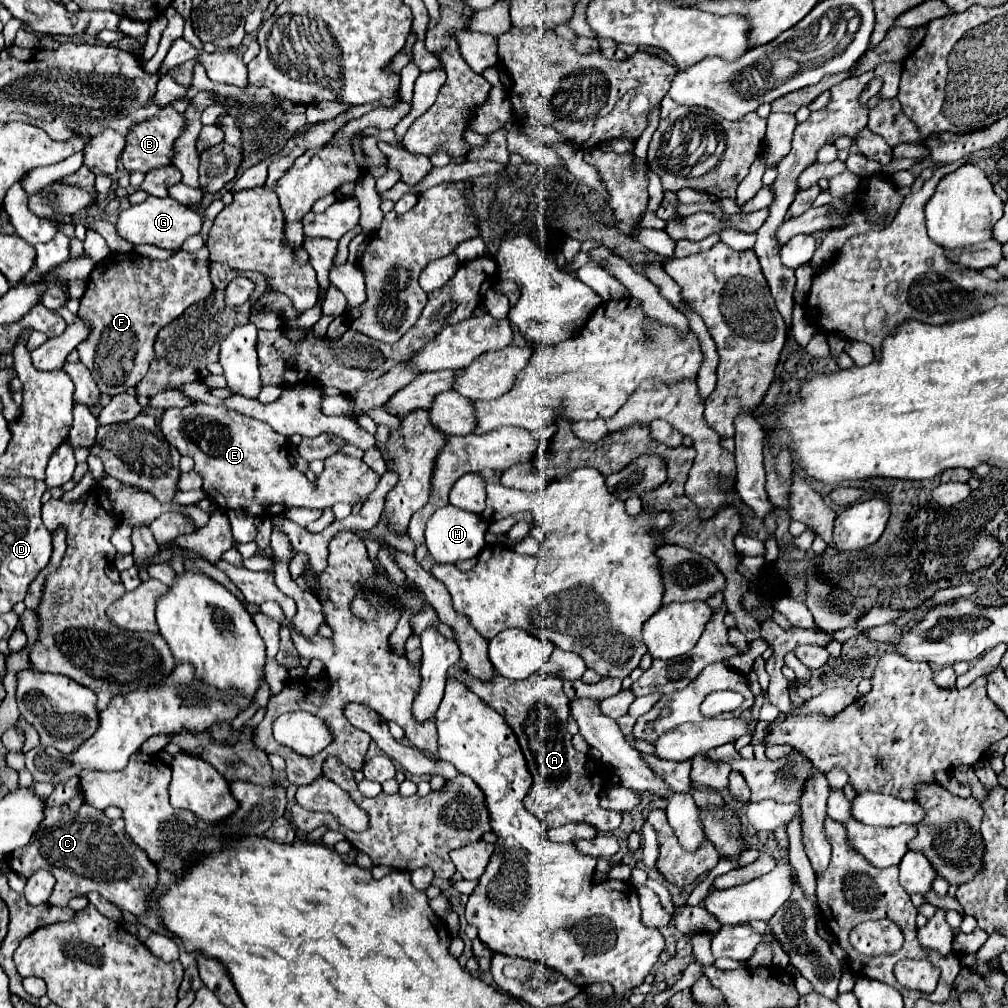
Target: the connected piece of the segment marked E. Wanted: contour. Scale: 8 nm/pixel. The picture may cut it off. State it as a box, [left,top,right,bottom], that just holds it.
[160,402,380,518]

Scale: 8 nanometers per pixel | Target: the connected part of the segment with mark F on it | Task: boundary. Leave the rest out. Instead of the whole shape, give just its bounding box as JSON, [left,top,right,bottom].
[78,246,212,396]

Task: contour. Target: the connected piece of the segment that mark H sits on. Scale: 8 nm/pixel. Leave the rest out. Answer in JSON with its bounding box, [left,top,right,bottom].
[426,504,488,564]

